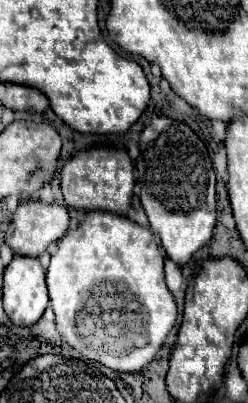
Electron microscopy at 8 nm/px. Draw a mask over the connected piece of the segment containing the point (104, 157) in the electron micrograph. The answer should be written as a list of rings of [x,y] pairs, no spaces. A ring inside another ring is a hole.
[[[95,146],[71,156],[61,168],[61,190],[67,206],[81,210],[107,210],[115,214],[127,214],[133,194],[133,166],[127,152]]]

